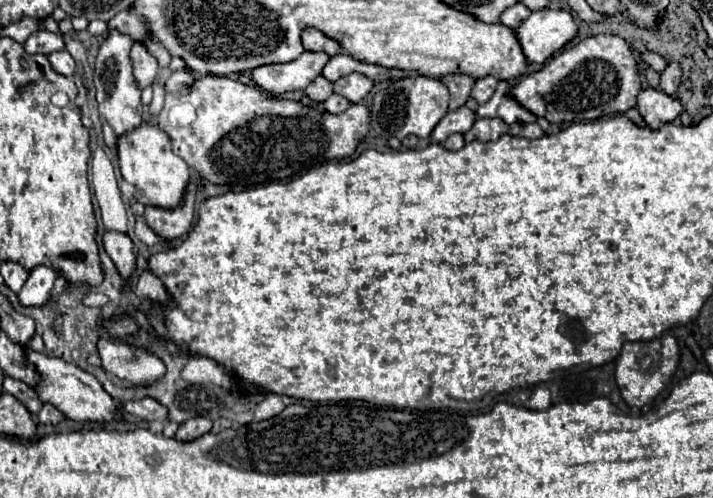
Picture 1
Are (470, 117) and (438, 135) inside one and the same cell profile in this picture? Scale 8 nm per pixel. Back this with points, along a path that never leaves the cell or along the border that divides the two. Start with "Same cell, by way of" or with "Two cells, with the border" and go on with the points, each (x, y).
Same cell, by way of (448, 128)

